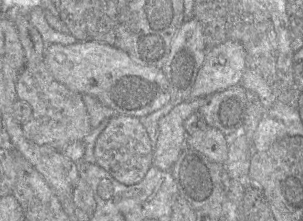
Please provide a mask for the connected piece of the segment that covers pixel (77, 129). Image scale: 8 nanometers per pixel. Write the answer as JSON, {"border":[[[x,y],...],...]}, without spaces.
{"border":[[[43,61],[37,66],[25,66],[19,72],[16,96],[17,100],[28,102],[32,108],[32,115],[22,124],[22,131],[26,139],[37,145],[60,150],[69,143],[82,141],[92,129],[81,94],[57,82]]]}

